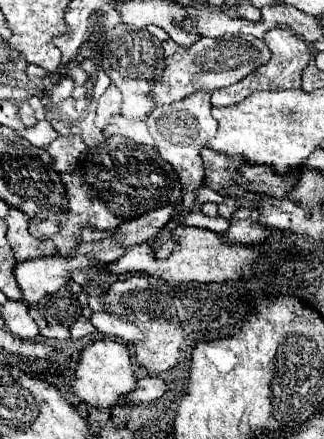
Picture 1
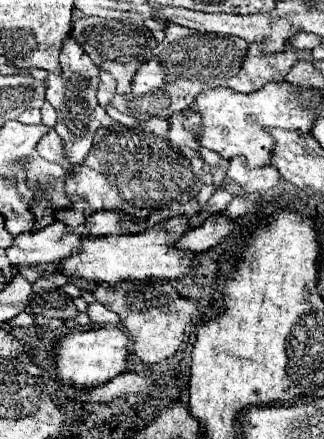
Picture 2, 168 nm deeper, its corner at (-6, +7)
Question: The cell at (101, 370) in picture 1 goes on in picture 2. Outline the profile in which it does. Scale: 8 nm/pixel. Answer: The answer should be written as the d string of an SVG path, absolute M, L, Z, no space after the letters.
M118 328L70 332L68 336L56 342L54 368L56 368L58 380L64 386L92 388L92 386L106 384L114 376L126 372L126 356L128 356L128 336Z

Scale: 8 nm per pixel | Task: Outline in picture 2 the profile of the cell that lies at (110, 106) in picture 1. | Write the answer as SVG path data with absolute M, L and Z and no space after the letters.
M100 72L100 84L98 84L100 106L106 106L114 94L116 94L116 80L108 72Z

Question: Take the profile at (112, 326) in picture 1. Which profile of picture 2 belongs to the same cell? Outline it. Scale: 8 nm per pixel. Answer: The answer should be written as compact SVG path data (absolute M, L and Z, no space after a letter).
M100 302L88 304L86 314L88 314L90 320L92 320L94 324L98 324L98 326L118 326L118 324L120 324L120 318L118 318L112 310L108 310L106 306L102 306Z

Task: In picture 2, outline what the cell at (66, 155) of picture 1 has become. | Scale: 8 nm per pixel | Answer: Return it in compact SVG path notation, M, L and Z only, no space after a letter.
M50 130L50 132L40 140L40 144L36 146L36 150L38 150L38 154L40 154L42 158L46 158L46 160L50 160L50 162L60 162L60 160L64 158L64 144L62 144L60 136L58 136L54 130Z

